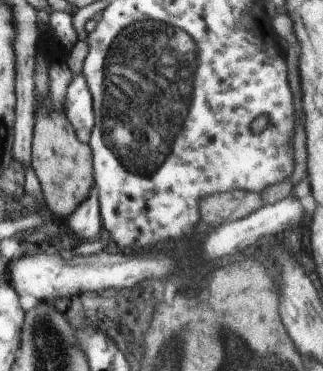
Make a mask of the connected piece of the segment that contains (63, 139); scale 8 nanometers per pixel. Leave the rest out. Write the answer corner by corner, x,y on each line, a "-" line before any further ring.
50,95
36,104
35,122
31,140
32,167
41,184
42,196
52,215
69,215
88,198
94,182
93,154
89,144
78,140
76,132
66,118
65,107
55,110

